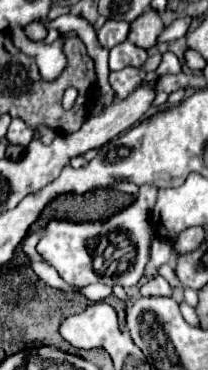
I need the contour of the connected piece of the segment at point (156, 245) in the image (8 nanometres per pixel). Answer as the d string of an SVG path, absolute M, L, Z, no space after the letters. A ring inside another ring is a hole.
M153 240L153 244L151 244L151 256L149 256L149 262L145 266L143 276L145 278L157 276L159 274L157 272L159 266L163 266L167 262L171 262L171 248L169 248L169 244L163 242L163 240Z

